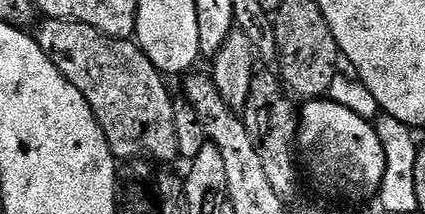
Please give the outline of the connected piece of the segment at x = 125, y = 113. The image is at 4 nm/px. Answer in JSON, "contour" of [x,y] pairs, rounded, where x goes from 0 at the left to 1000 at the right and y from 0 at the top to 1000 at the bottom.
{"contour":[[[104,79],[80,126],[82,201],[115,262],[115,280],[200,449],[209,505],[219,505],[219,542],[238,579],[252,640],[264,720],[280,748],[353,748],[365,766],[402,766],[421,738],[416,692],[416,617],[407,617],[407,505],[412,477],[393,425],[386,350],[341,262],[341,243],[315,192],[296,196],[289,178],[271,178],[261,159],[240,159],[209,112],[169,103],[165,84]]]}

